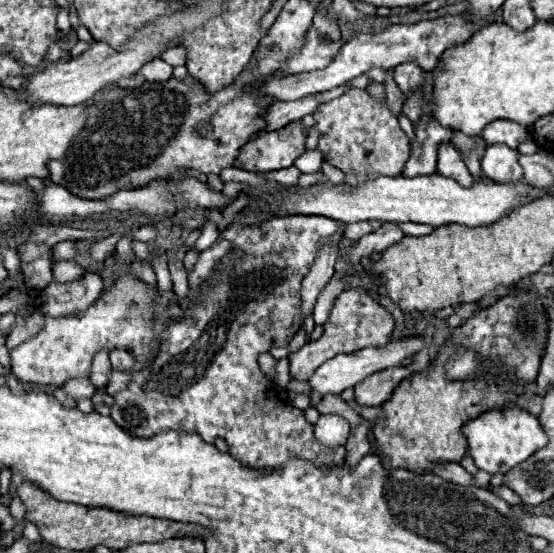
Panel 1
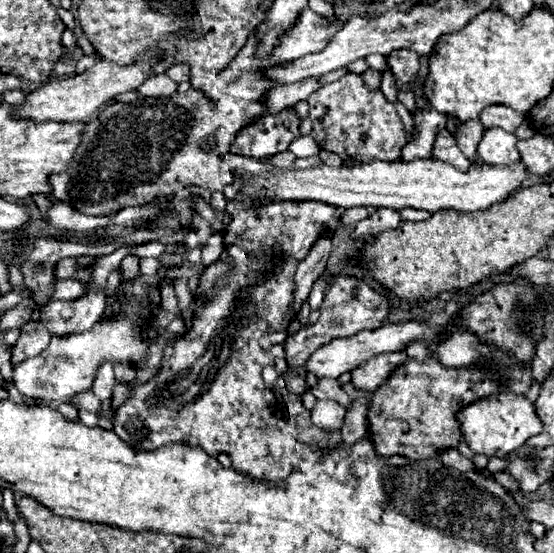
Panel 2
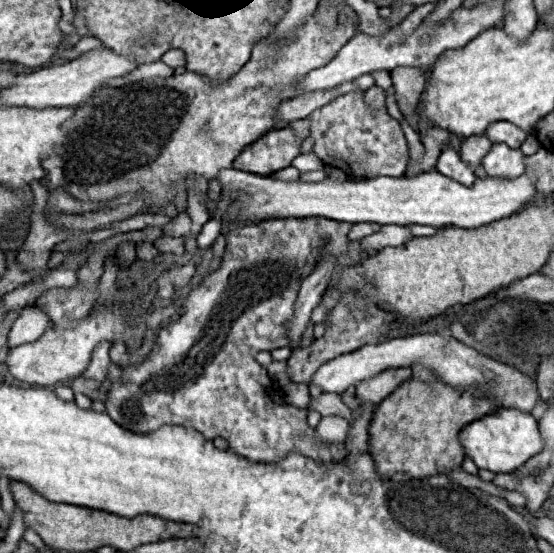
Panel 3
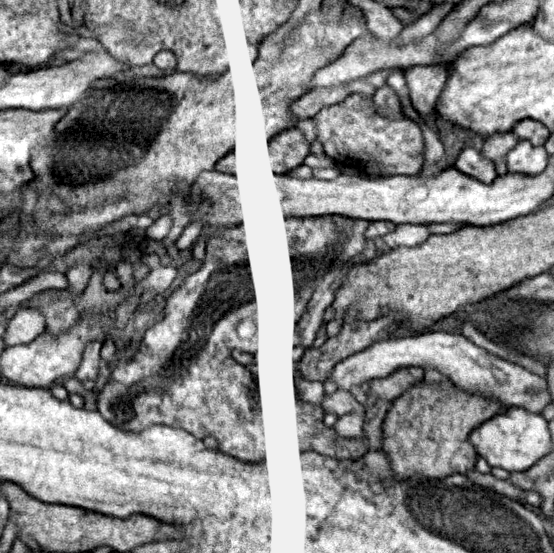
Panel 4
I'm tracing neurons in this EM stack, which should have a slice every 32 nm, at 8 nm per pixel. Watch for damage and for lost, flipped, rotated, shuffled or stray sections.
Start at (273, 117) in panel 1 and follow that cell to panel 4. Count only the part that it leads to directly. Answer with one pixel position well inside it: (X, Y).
(307, 107)

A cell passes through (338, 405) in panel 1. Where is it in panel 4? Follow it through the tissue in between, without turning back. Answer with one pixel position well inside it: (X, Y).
(342, 402)

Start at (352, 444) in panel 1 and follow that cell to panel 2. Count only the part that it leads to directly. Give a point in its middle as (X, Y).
(355, 428)

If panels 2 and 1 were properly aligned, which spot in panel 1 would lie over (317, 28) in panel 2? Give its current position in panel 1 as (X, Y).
(321, 43)

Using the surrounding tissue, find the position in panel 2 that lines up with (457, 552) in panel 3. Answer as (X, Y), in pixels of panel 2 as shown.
(453, 537)

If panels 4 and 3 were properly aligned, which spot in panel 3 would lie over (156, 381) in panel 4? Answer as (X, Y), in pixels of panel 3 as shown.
(168, 380)

